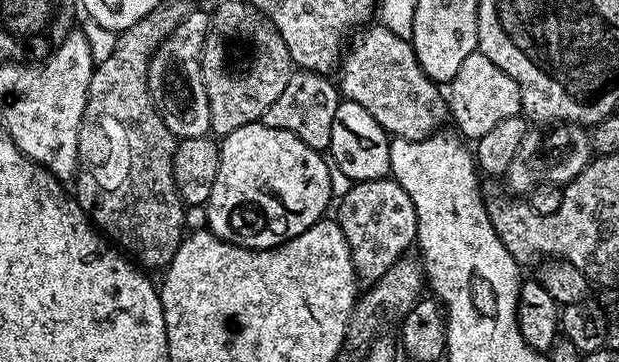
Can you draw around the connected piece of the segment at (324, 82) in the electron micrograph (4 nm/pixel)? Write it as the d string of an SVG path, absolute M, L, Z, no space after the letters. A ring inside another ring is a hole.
M292 71L285 90L265 110L262 123L273 130L289 130L289 134L297 134L305 146L323 152L330 149L333 138L333 118L341 101L341 93L336 81L322 72ZM331 79L331 80L330 80Z

